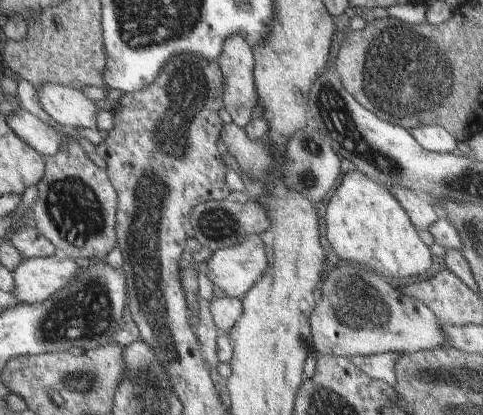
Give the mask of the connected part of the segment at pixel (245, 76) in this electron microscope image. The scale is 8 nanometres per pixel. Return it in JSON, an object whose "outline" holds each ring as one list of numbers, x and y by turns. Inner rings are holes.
{"outline":[[233,36,225,41,223,52,216,60,221,68,225,88,223,106,231,121,241,128,247,125,255,106,256,84,253,79,255,60,243,36]]}

